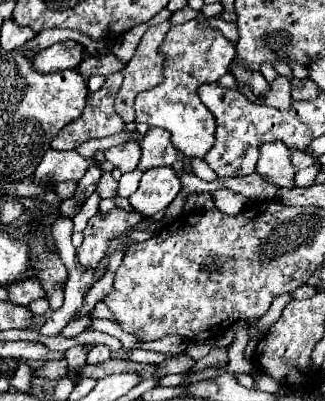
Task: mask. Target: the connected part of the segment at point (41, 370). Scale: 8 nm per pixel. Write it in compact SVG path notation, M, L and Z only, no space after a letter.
M66 359L48 361L42 367L32 369L32 375L42 377L42 379L62 379L62 377L70 377L70 367L68 367Z

